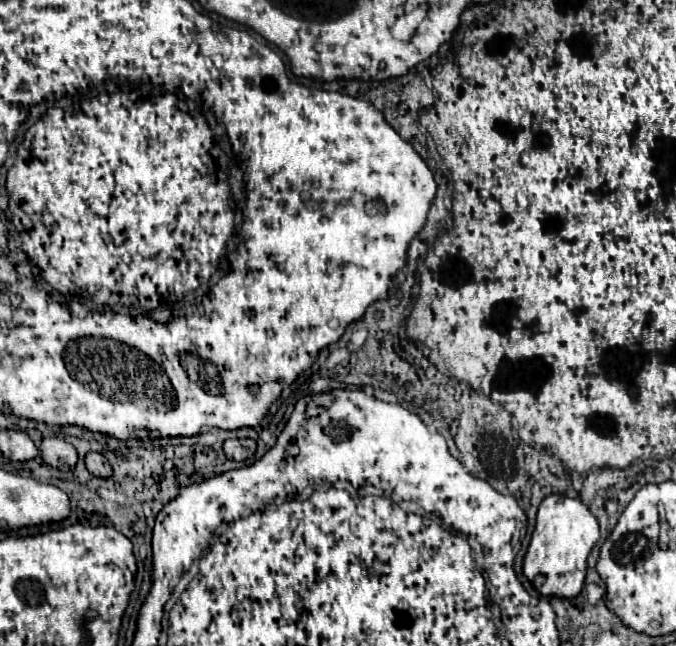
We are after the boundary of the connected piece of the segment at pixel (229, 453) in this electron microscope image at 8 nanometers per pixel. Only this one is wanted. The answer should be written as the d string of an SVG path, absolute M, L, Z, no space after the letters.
M235 438L223 442L223 452L231 460L247 460L255 454L255 440L251 438Z

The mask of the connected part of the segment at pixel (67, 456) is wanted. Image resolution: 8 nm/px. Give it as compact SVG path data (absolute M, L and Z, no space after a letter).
M55 436L43 438L39 452L41 452L41 458L53 468L59 468L59 470L73 470L75 468L77 452L69 442L65 442L61 438L55 438Z

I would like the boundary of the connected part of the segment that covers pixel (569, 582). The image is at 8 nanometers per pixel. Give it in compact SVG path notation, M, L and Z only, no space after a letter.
M551 494L539 506L537 524L523 562L523 574L529 580L533 580L537 574L545 576L545 584L539 588L543 596L573 598L581 592L585 584L587 558L597 540L599 522L583 502L565 494Z

